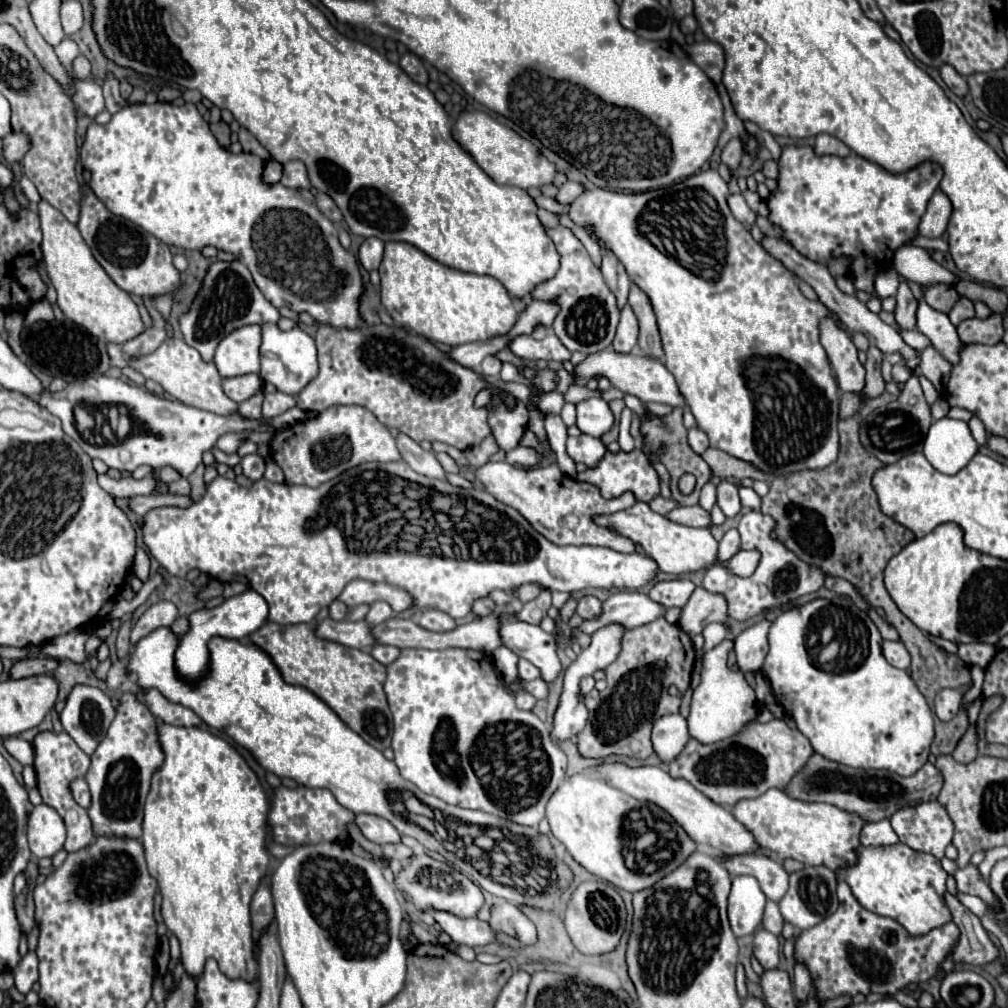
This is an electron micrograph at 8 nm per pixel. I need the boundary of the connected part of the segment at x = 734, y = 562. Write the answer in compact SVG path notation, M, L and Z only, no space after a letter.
M739 551L729 561L721 563L721 565L725 565L735 575L747 577L747 575L751 575L755 571L757 561L759 561L759 553L757 551Z

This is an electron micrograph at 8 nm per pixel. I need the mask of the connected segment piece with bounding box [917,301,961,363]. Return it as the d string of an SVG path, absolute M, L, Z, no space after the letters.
M921 301L919 309L917 309L917 325L919 325L921 333L931 339L931 345L949 363L959 361L957 351L961 349L961 343L957 337L957 329L955 329L955 325L951 325L951 321L945 313L939 313L939 311L931 309L925 301Z

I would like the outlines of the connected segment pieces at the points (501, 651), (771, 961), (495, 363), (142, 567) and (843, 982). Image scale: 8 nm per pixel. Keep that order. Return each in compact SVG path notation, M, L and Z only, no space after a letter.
M503 645L497 647L497 651L493 651L494 668L505 683L513 683L519 679L518 659L519 657L509 647L503 647Z
M767 929L755 931L753 953L765 969L775 969L779 963L779 941L777 941L777 937L773 933L769 933Z
M493 355L485 357L483 363L481 363L481 373L483 375L491 375L491 377L499 377L499 371L501 371L501 361Z
M137 549L137 555L135 555L135 561L133 561L133 573L145 583L147 577L149 577L149 555L145 549Z
M839 881L837 895L841 895L839 909L815 927L801 931L795 941L795 961L809 969L819 1005L857 993L895 995L909 983L923 983L937 973L939 963L959 939L955 923L947 923L921 937L911 937L897 921L861 907L845 881Z

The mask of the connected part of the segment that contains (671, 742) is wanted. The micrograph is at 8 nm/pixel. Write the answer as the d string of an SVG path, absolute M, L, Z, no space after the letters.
M675 713L675 715L663 715L661 719L657 719L653 723L651 743L653 743L653 751L661 761L671 763L673 759L677 759L677 755L681 755L681 751L689 743L685 717Z

